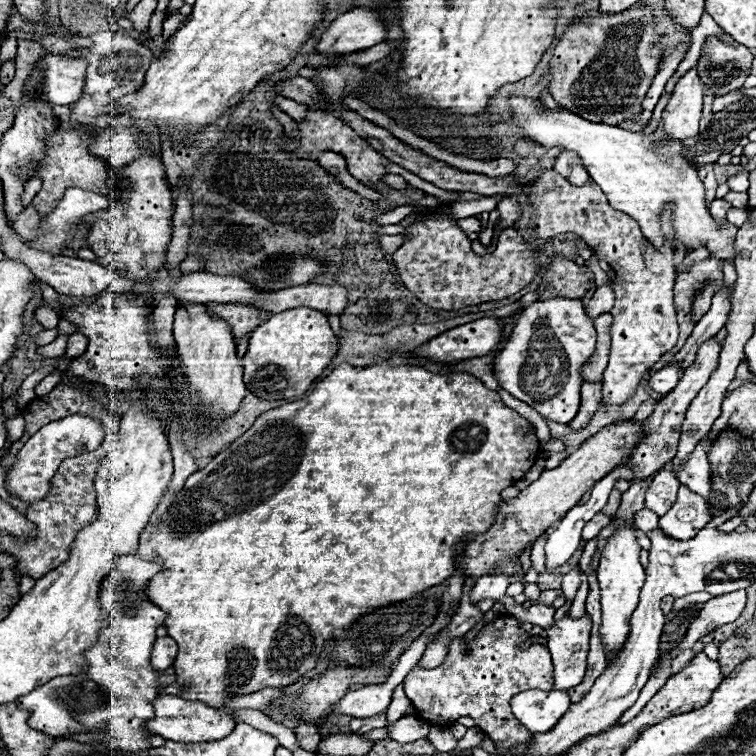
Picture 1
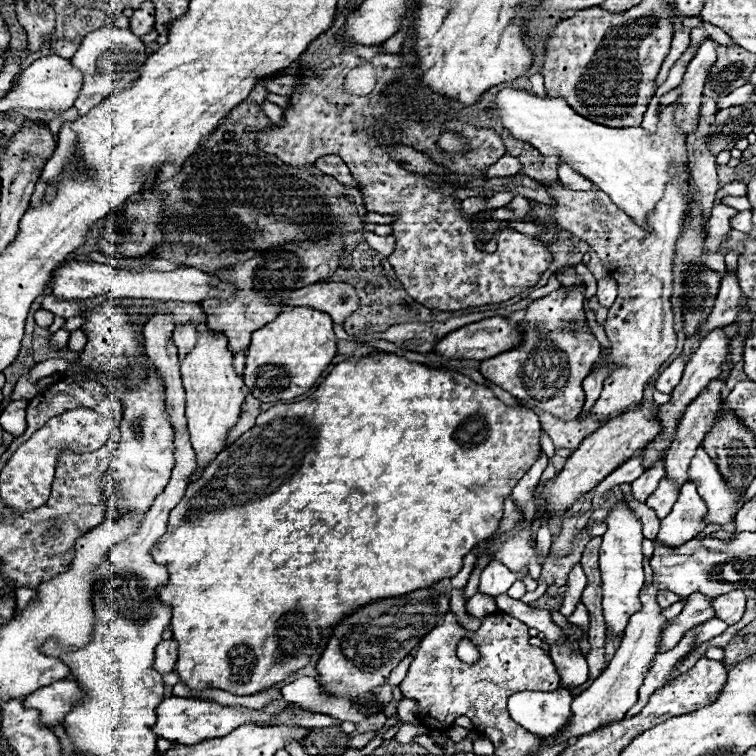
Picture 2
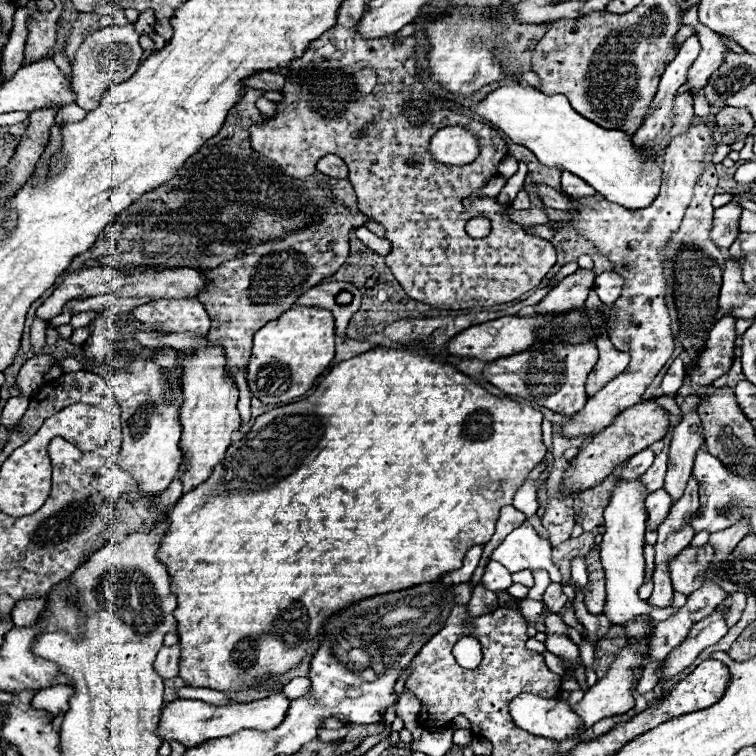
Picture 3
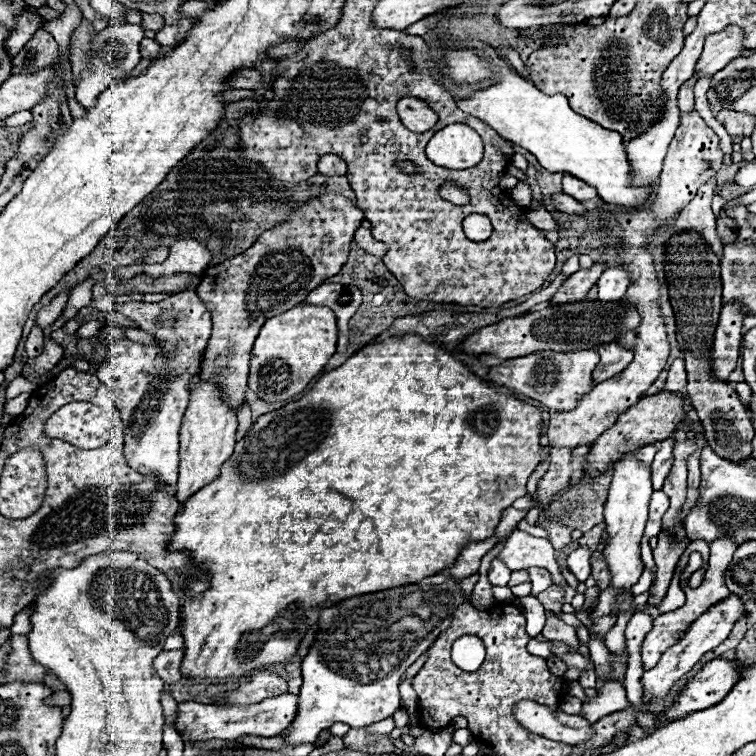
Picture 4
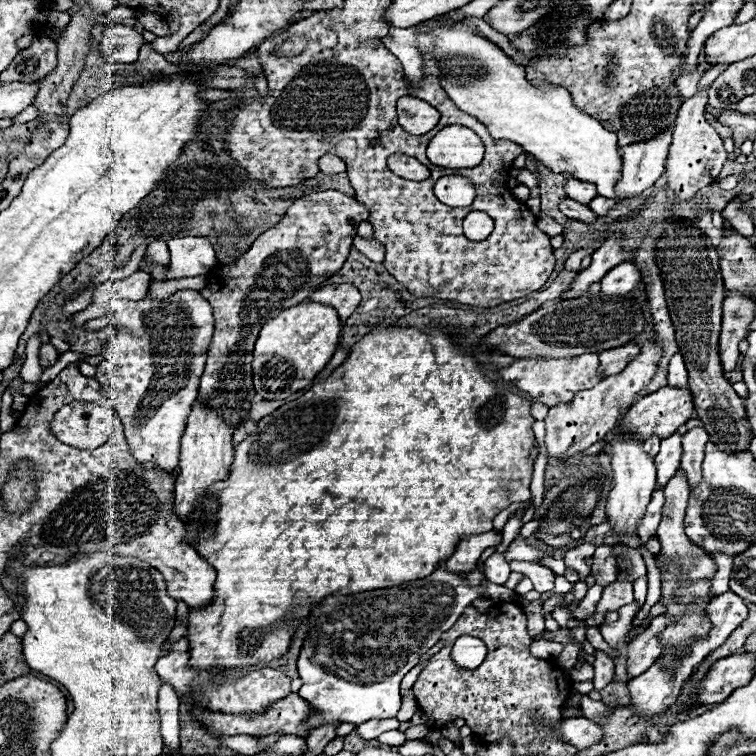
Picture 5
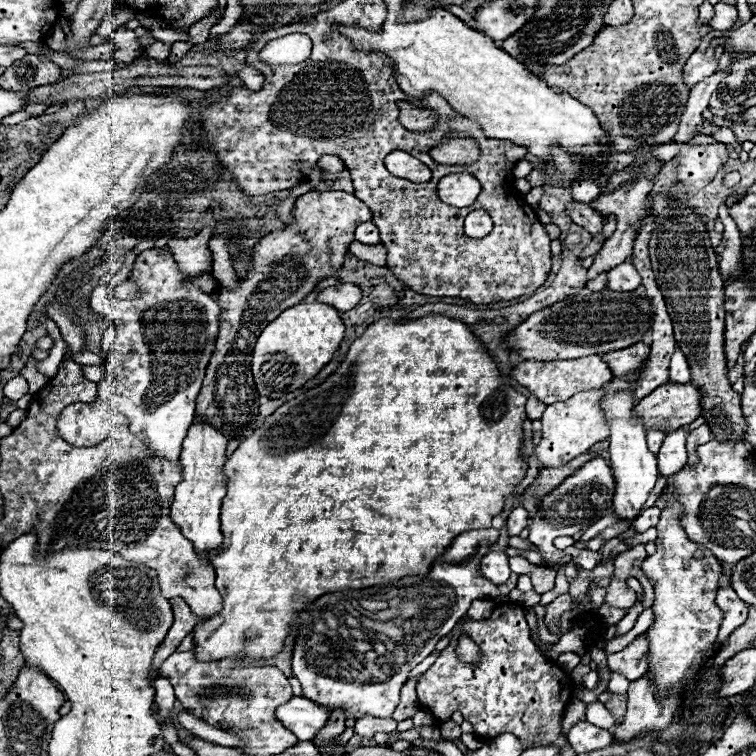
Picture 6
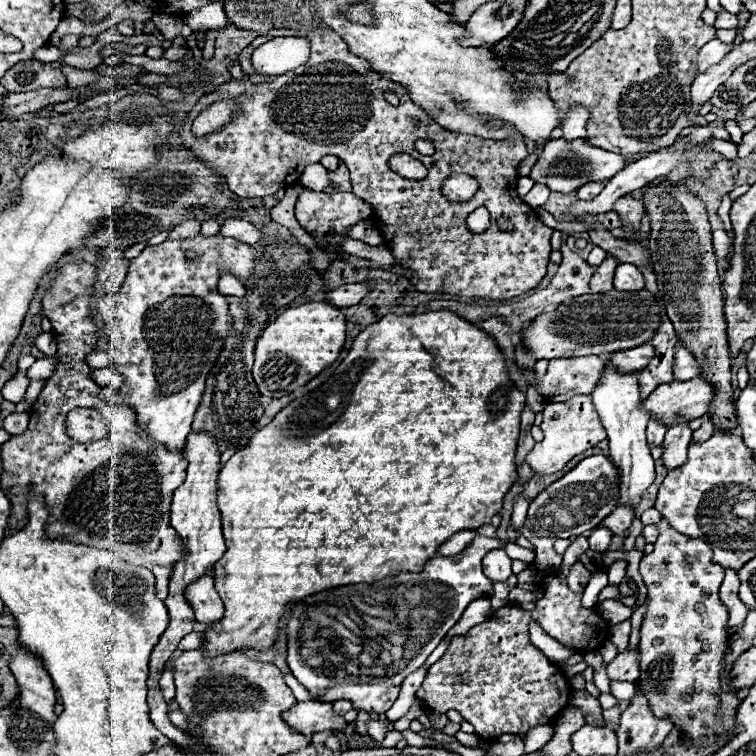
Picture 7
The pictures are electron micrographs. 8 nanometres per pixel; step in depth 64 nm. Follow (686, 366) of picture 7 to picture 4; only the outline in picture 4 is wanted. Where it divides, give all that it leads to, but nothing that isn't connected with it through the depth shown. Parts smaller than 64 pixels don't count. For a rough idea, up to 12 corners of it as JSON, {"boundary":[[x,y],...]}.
{"boundary":[[676,358],[670,364],[664,390],[684,392],[686,370],[682,360]]}

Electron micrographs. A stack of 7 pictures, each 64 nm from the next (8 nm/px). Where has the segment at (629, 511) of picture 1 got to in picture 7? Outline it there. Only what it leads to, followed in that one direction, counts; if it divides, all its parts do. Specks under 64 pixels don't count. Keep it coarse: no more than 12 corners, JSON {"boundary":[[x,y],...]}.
{"boundary":[[688,422],[668,426],[662,462],[668,470],[686,462],[692,440]]}

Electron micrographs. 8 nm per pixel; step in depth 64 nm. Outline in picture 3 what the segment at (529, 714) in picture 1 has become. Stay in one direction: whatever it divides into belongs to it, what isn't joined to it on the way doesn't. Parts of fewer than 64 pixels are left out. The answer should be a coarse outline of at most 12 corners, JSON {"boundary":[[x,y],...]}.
{"boundary":[[520,694],[510,716],[522,730],[576,740],[582,720],[562,698]]}

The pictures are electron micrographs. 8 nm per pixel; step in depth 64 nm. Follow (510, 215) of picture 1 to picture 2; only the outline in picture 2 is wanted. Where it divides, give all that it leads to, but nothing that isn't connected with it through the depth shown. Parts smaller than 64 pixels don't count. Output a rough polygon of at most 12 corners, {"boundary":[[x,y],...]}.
{"boundary":[[518,194],[506,208],[516,216],[524,216],[530,210],[528,198]]}

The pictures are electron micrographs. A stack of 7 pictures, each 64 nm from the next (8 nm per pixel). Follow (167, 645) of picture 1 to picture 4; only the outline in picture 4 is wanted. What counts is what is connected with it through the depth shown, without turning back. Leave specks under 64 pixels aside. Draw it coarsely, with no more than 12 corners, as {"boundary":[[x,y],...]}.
{"boundary":[[160,652],[154,668],[166,684],[184,678],[184,652]]}

